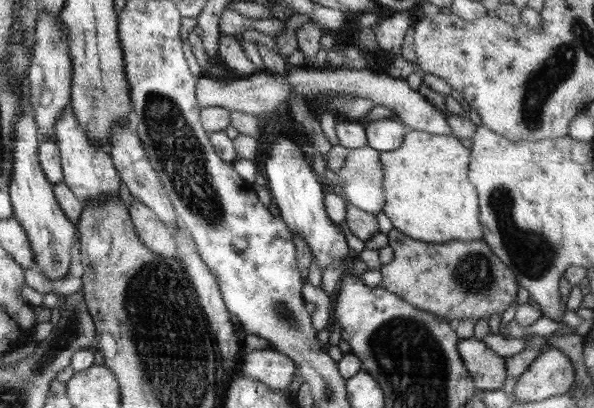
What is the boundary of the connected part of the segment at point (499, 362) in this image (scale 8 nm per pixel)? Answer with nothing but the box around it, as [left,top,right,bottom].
[457,336,506,390]

